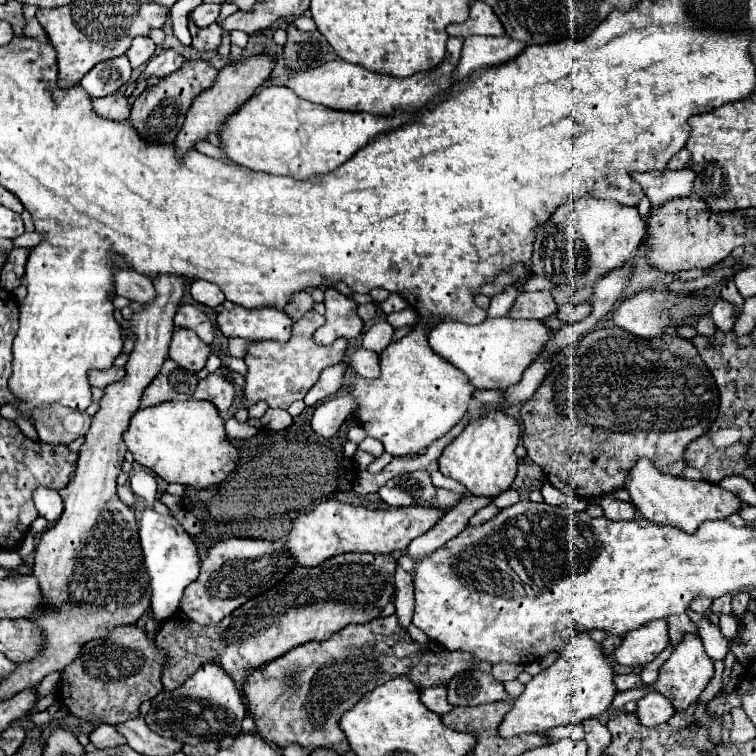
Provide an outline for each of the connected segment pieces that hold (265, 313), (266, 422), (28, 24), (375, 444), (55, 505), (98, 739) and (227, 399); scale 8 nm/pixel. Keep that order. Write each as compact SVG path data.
M235 304L231 310L223 310L217 316L217 324L227 338L239 336L245 340L285 342L291 336L293 320L285 314L285 310L277 310L273 306L249 310Z
M269 408L263 418L261 418L261 426L269 428L269 430L283 430L287 426L291 426L293 418L287 410L279 410L279 408Z
M23 6L23 16L25 16L25 26L23 26L23 36L25 38L33 38L33 40L39 40L39 42L45 42L47 40L47 34L45 30L41 28L41 24L37 22L35 18L35 6Z
M365 438L361 444L359 444L359 450L363 450L363 452L369 452L369 454L373 454L375 458L379 458L385 450L383 450L383 444L379 442L379 440L375 440L375 438Z
M41 486L33 494L33 502L35 502L39 516L43 516L47 522L55 524L59 520L61 512L63 512L63 502L61 502L61 496L57 492Z
M103 724L99 728L95 728L91 734L89 734L89 740L97 746L97 748L109 748L109 746L119 746L119 744L125 744L125 738L109 724Z
M213 372L213 374L205 376L203 380L199 380L197 390L193 392L193 398L197 398L197 400L209 400L209 402L213 402L217 406L219 412L227 412L229 406L233 404L235 388L221 374Z

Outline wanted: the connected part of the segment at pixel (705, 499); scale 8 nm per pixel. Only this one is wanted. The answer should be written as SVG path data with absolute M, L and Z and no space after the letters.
M641 458L631 468L625 488L631 494L633 504L643 518L657 526L673 526L687 534L693 534L697 526L705 520L723 520L733 514L739 514L743 506L743 502L733 492L727 492L721 486L705 480L685 480L657 472L657 468L653 468L653 464L647 458Z

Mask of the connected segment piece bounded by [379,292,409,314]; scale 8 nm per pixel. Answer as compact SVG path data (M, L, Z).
M389 294L389 298L387 300L383 300L381 304L381 310L385 312L385 314L391 314L391 312L397 312L397 310L405 310L409 304L407 304L407 300L403 300L403 296L401 294Z

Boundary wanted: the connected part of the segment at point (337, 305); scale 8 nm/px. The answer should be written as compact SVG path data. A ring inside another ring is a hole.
M325 290L325 324L315 330L317 344L333 344L337 338L357 338L363 332L363 320L357 316L357 304L337 290Z

